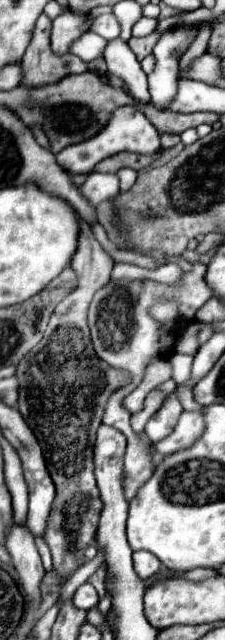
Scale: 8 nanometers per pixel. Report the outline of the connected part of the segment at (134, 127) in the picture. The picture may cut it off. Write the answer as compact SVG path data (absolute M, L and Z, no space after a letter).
M123 105L123 107L117 107L111 117L109 117L109 123L105 125L105 129L101 129L97 135L93 135L91 139L87 141L81 141L77 145L69 145L65 149L61 149L57 153L57 163L63 167L63 169L69 169L69 173L91 173L93 167L105 159L105 157L111 157L115 153L121 153L121 151L135 151L135 153L141 153L141 155L153 155L155 151L161 149L161 143L159 143L159 133L157 129L153 127L153 123L145 117L145 113L139 109L139 105Z

